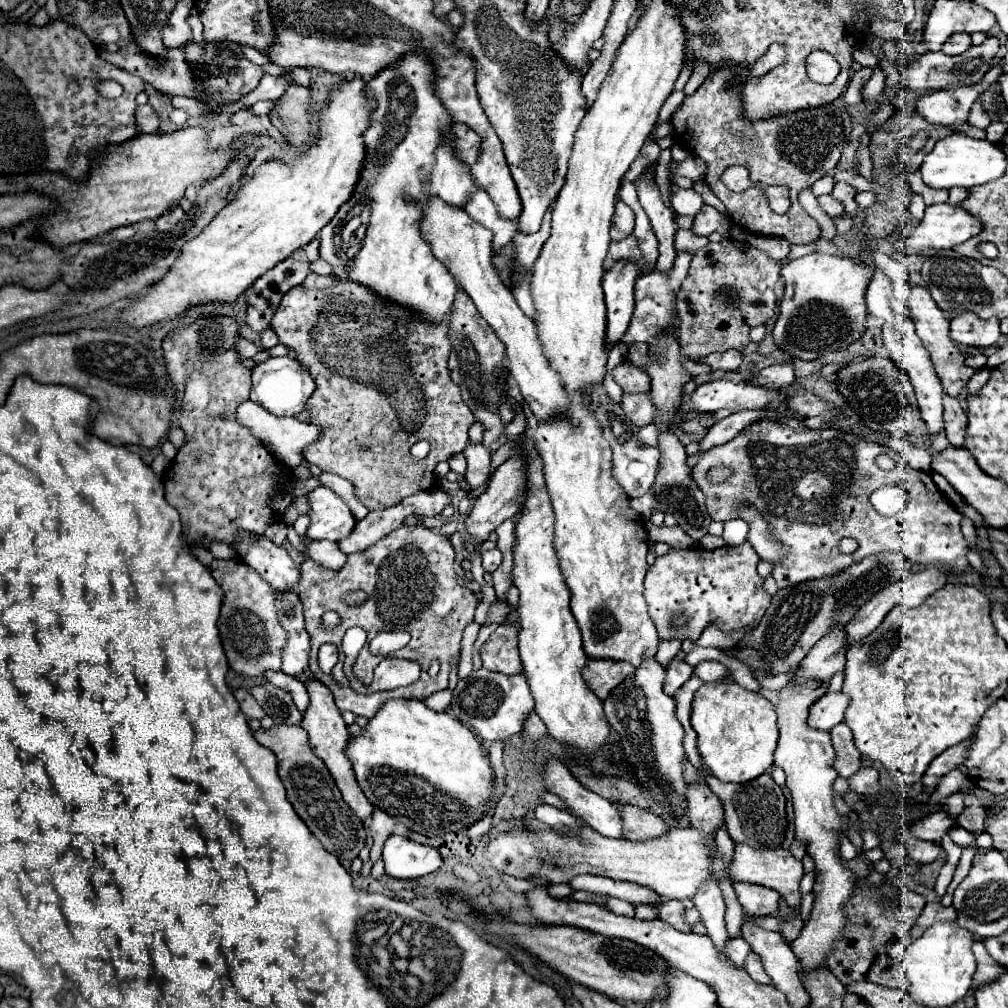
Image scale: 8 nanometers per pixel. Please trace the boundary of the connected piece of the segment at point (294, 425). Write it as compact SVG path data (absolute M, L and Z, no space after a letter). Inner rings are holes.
M246 401L238 407L236 419L242 423L242 427L248 427L248 431L252 431L252 435L256 435L256 439L260 439L268 447L268 451L272 451L272 455L276 455L280 461L284 461L292 469L302 463L302 449L306 445L314 443L316 439L320 439L320 435L322 435L320 427L316 427L316 425L298 421L294 417L276 417L252 401Z

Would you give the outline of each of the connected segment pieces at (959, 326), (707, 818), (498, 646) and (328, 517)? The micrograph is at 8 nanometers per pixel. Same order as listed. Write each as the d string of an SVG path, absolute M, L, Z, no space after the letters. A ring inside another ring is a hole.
M968 311L950 321L950 337L964 347L994 347L1000 339L1000 321L996 317L984 321Z
M698 769L696 781L688 783L688 819L692 819L694 829L714 839L716 831L724 825L724 809L708 783L704 783L704 775L708 775L708 771Z
M502 623L480 649L484 667L504 675L522 673L518 655L518 627L514 623Z
M316 487L308 493L308 515L308 539L326 539L338 543L340 539L346 539L356 525L348 505L326 487Z

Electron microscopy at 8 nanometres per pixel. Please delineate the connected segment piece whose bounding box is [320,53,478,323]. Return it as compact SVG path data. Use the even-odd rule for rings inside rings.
M410 53L406 57L402 57L396 65L380 71L374 79L368 81L368 89L372 91L372 95L376 97L378 101L378 109L372 113L372 119L370 119L370 127L366 129L364 133L364 143L366 143L366 165L360 173L360 181L356 185L356 191L352 195L350 201L346 201L340 211L336 213L336 217L320 231L320 257L332 265L332 277L338 277L338 279L344 279L344 281L354 281L354 283L360 283L364 287L368 287L374 295L380 295L388 301L394 301L394 303L404 303L404 307L412 307L412 311L420 311L420 315L424 315L424 319L428 319L428 323L442 323L448 313L450 313L450 307L452 307L452 301L454 301L454 295L456 295L456 281L454 277L450 275L450 271L442 265L442 263L432 263L432 249L428 247L428 243L424 243L422 235L420 235L420 219L422 219L422 205L426 203L428 197L432 195L438 195L440 199L444 199L446 203L450 205L458 205L458 207L464 207L464 203L470 199L470 195L478 189L476 183L472 181L470 177L470 167L464 165L462 161L458 161L458 157L454 155L454 147L450 145L450 139L444 137L442 133L450 127L452 119L448 115L448 111L444 109L444 105L440 103L440 99L434 95L434 89L432 89L432 81L434 81L434 67L430 63L430 59L424 55L424 53ZM406 195L412 195L416 201L414 203L408 203L404 197Z

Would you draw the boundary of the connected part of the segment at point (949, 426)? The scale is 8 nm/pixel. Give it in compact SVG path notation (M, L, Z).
M944 395L944 421L946 421L946 437L948 437L950 445L964 447L968 417L956 397Z

